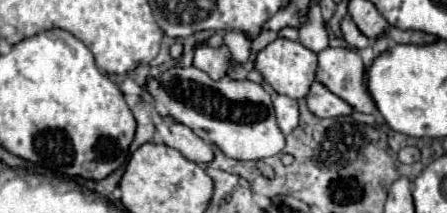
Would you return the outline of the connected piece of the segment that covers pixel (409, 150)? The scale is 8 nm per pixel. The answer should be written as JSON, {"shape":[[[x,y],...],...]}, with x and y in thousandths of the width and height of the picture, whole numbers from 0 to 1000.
{"shape":[[[908,685],[908,695],[899,695],[890,714],[890,751],[899,770],[926,770],[926,761],[940,751],[940,704],[935,695],[922,695],[922,685]]]}

